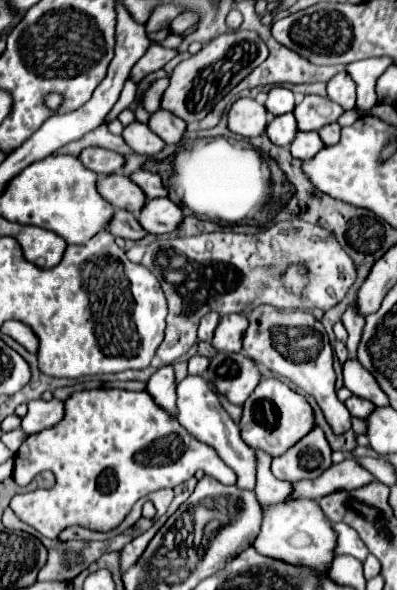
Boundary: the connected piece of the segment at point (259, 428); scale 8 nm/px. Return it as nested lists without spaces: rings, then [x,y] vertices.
[[[264,378],[258,388],[244,402],[244,414],[240,420],[242,440],[258,450],[268,452],[270,456],[282,456],[286,448],[292,448],[296,440],[302,440],[316,426],[314,410],[308,404],[306,396],[290,390],[278,378]]]

